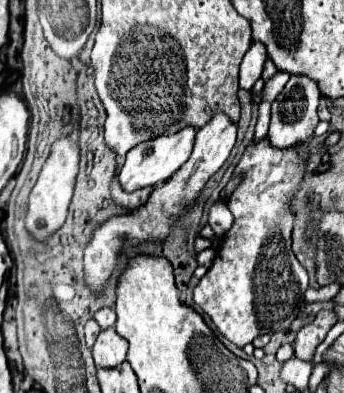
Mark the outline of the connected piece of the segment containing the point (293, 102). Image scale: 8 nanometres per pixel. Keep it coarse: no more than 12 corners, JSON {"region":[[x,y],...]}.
{"region":[[290,75],[272,103],[274,147],[304,143],[318,125],[320,87]]}

